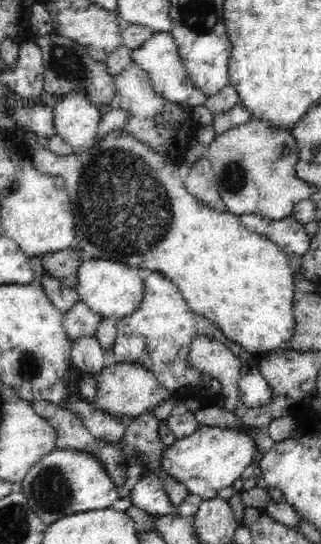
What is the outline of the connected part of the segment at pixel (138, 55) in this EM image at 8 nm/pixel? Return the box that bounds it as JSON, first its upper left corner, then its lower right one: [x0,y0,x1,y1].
[131,32,208,108]

